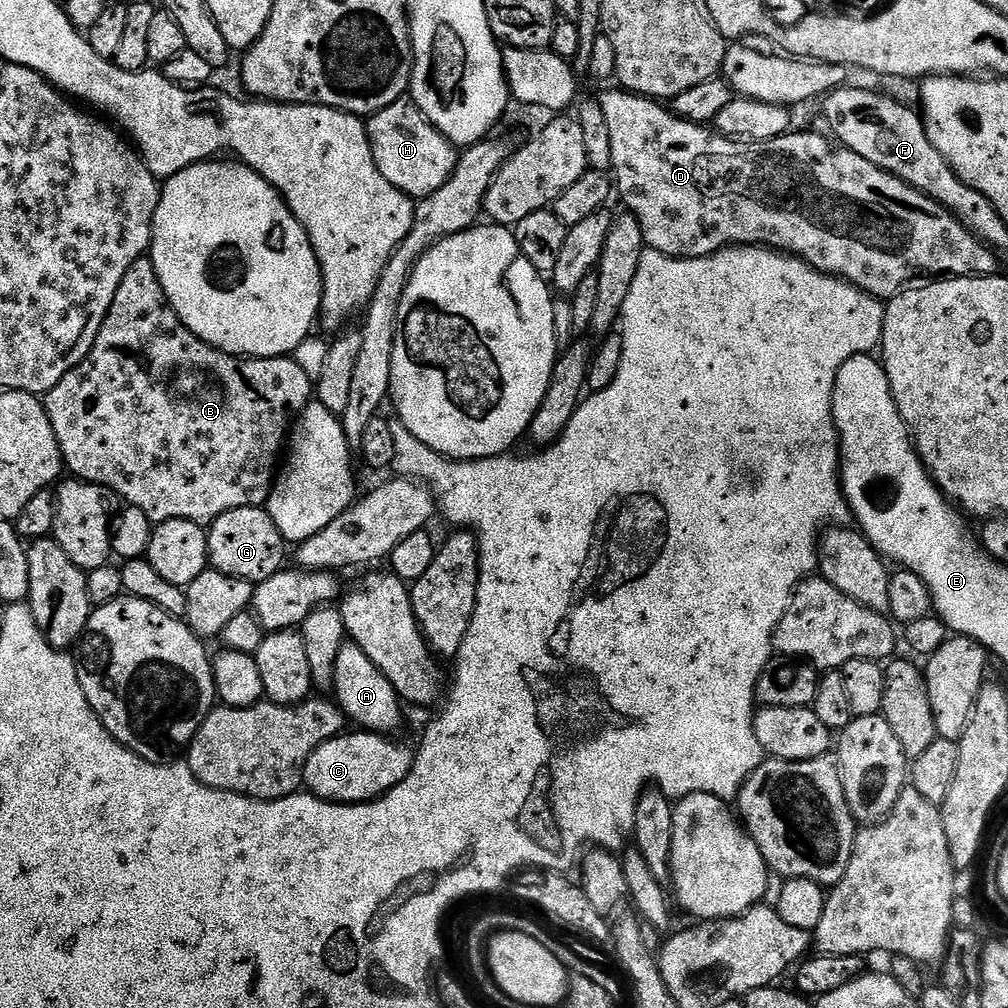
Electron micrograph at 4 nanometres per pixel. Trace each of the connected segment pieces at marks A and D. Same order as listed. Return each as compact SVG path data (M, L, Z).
M345 642L338 650L338 662L334 662L332 688L336 697L335 703L349 721L357 724L357 729L369 733L396 734L400 728L400 707L402 701L394 690L390 678L366 658L366 654L356 644Z
M627 90L599 93L598 99L602 110L606 112L606 122L610 125L610 147L614 149L614 188L624 199L629 213L638 218L638 226L642 226L642 234L647 247L658 250L667 256L674 256L678 260L693 260L703 256L712 256L721 252L723 248L733 246L767 246L775 248L777 252L787 252L790 256L797 256L805 260L811 268L824 272L828 276L836 276L854 285L864 292L877 298L891 298L897 296L913 283L915 276L924 278L955 278L958 276L995 276L998 272L998 261L991 248L987 248L981 240L952 212L947 212L938 202L934 202L926 194L914 190L906 182L902 182L894 174L874 166L874 162L866 162L866 158L854 154L854 150L843 146L832 148L833 141L827 135L819 136L816 132L789 131L786 136L779 136L773 140L757 140L755 142L741 142L731 140L721 132L711 127L686 122L678 118L663 103L647 96L638 96Z

